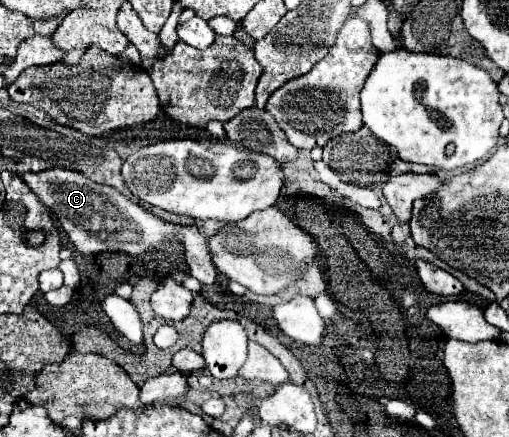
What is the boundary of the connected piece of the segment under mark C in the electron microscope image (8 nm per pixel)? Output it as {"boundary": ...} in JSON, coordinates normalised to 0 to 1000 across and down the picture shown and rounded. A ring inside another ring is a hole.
{"boundary":[[[96,387],[81,396],[49,396],[49,419],[81,451],[81,460],[100,478],[120,524],[132,533],[136,551],[159,584],[187,584],[202,574],[238,574],[250,584],[281,584],[316,547],[352,547],[363,561],[363,593],[371,606],[371,625],[403,652],[422,648],[426,611],[418,606],[415,574],[407,561],[407,542],[399,542],[395,519],[348,519],[344,510],[324,510],[305,492],[293,492],[281,474],[269,474],[242,446],[230,446],[222,428],[202,428],[167,410],[151,391],[136,387]]]}

